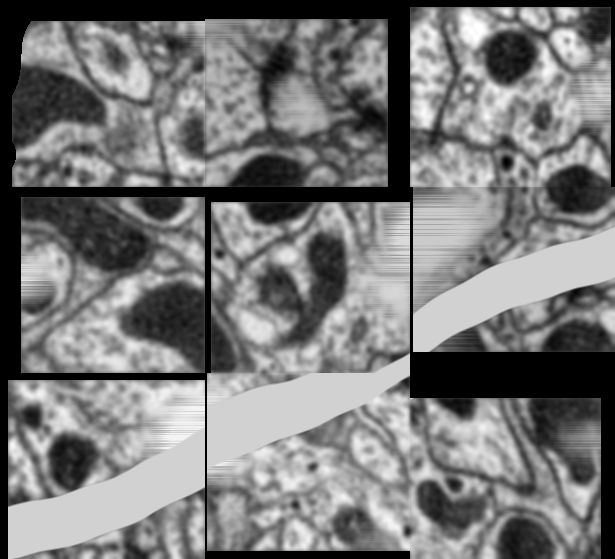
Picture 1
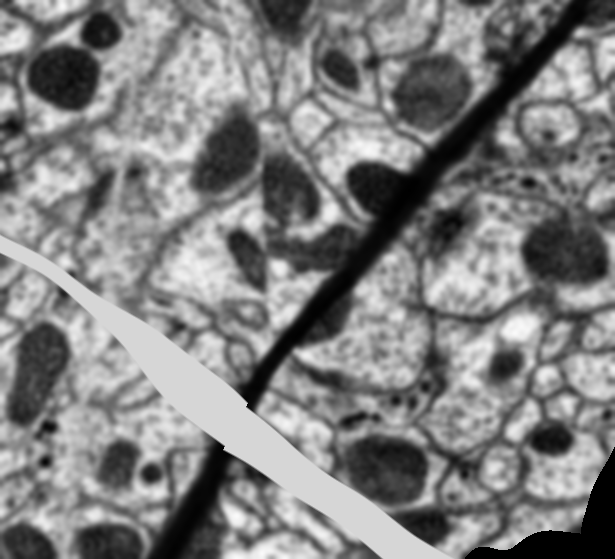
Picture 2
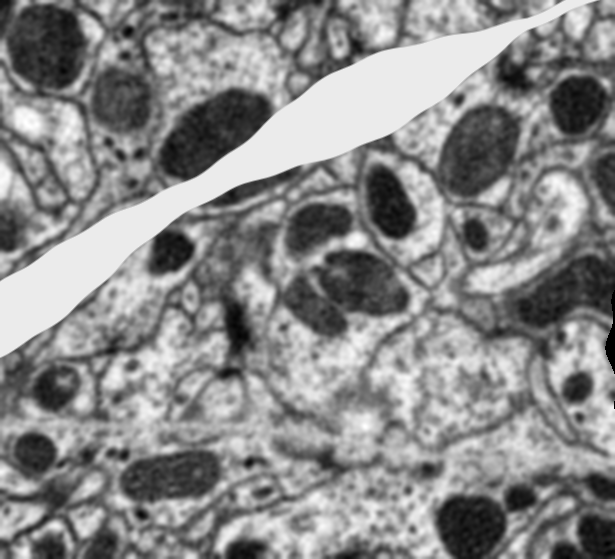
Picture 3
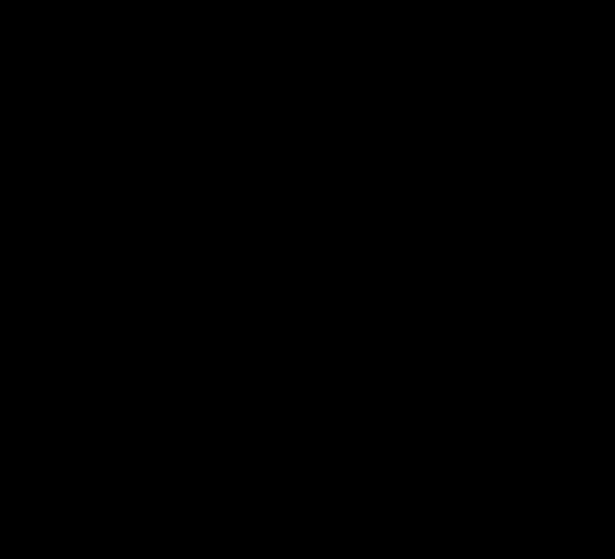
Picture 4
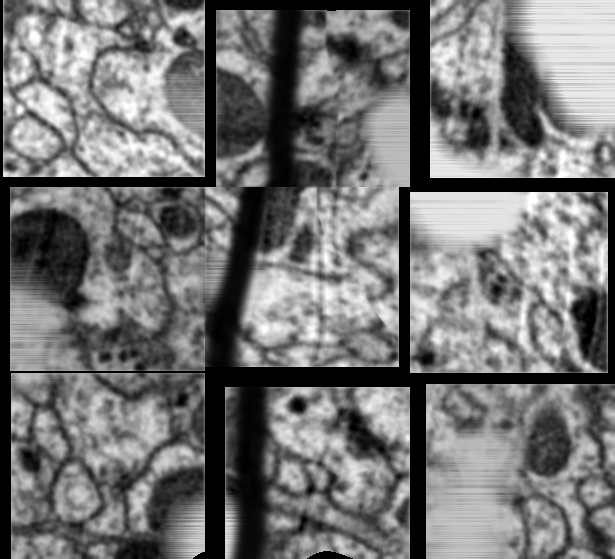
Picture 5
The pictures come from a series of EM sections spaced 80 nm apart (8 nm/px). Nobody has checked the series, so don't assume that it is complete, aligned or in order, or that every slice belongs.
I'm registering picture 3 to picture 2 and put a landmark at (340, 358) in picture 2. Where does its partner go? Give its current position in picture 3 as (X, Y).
(162, 112)

